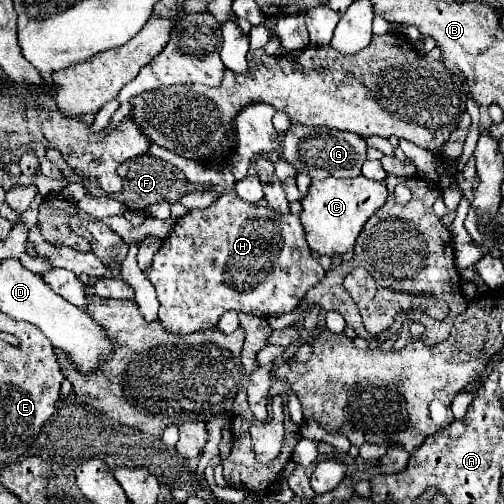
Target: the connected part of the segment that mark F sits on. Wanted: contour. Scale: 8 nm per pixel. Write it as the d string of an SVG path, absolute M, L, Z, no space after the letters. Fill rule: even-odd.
M138 156L132 160L126 160L124 164L120 164L120 178L124 180L124 190L122 194L118 194L116 198L128 206L134 212L142 212L152 204L158 204L162 200L168 200L170 204L178 202L184 194L186 194L186 178L180 170L176 170L172 164L154 158L154 156Z

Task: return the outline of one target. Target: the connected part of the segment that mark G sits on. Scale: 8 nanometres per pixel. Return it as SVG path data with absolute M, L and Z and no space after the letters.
M292 124L282 140L282 158L290 162L298 172L306 172L312 180L324 180L328 176L356 178L366 160L366 150L368 144L362 136L324 126Z

